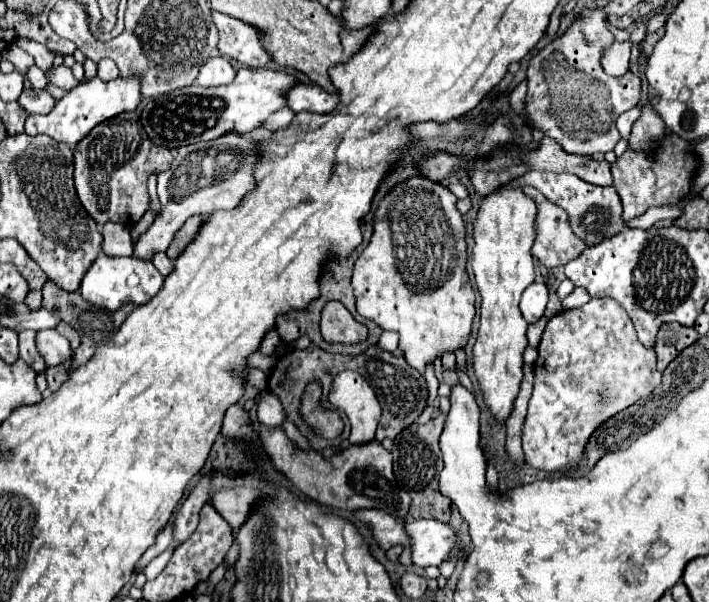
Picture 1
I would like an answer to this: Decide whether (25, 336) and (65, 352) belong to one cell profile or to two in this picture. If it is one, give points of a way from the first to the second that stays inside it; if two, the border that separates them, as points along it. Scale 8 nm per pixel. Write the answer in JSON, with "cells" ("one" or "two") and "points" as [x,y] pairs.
{"cells":"two","points":[[37,332],[36,345],[38,351],[40,352],[40,355],[44,358],[47,367]]}

